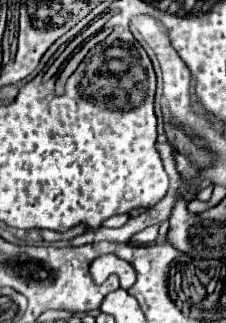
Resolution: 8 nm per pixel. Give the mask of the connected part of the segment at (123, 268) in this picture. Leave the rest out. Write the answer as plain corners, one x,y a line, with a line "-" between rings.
106,254
95,259
89,268
94,282
102,284
111,273
117,274
121,280
121,288
131,288
136,282
136,273
133,267
114,254

